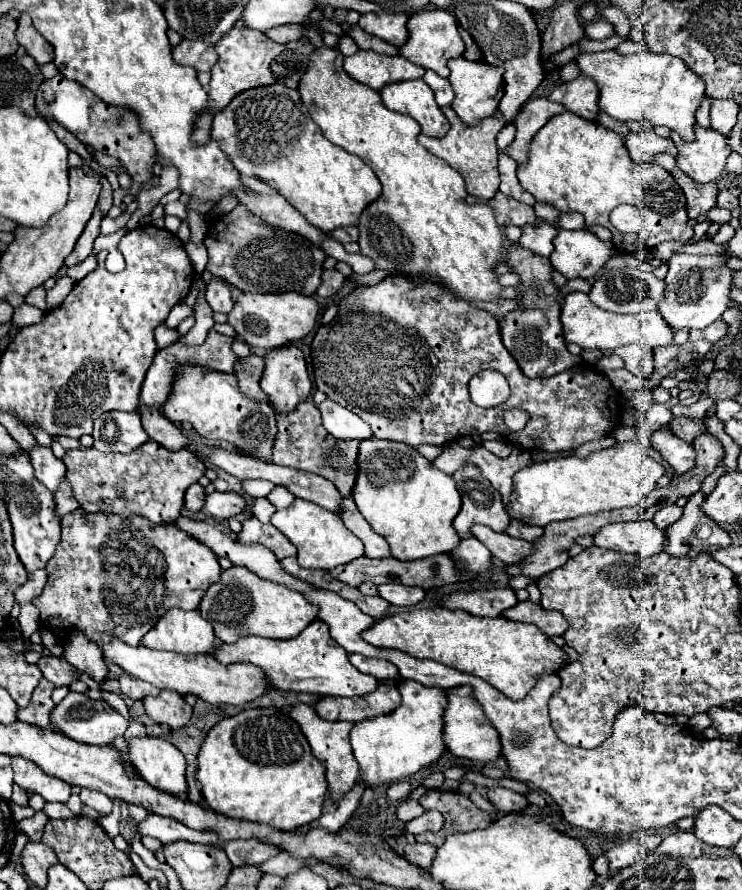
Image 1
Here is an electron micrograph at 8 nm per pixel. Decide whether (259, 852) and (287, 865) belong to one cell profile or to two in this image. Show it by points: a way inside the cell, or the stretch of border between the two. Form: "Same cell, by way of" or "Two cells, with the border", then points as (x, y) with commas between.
Two cells, with the border (258, 866), (262, 863), (265, 863), (269, 858), (273, 858), (274, 855), (279, 855), (281, 850)

